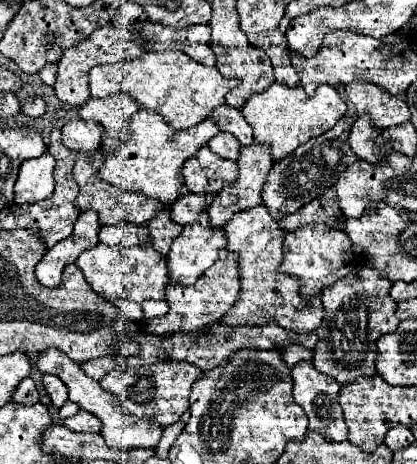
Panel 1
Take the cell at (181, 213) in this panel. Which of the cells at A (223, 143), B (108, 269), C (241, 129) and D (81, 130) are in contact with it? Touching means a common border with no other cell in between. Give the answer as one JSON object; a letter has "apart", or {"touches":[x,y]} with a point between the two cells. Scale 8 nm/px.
{"A":"apart","B":"apart","C":"apart","D":"apart"}

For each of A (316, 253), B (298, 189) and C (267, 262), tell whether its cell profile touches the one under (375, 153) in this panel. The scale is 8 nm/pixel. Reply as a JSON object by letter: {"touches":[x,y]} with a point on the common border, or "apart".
{"A":"apart","B":{"touches":[350,145]},"C":"apart"}

